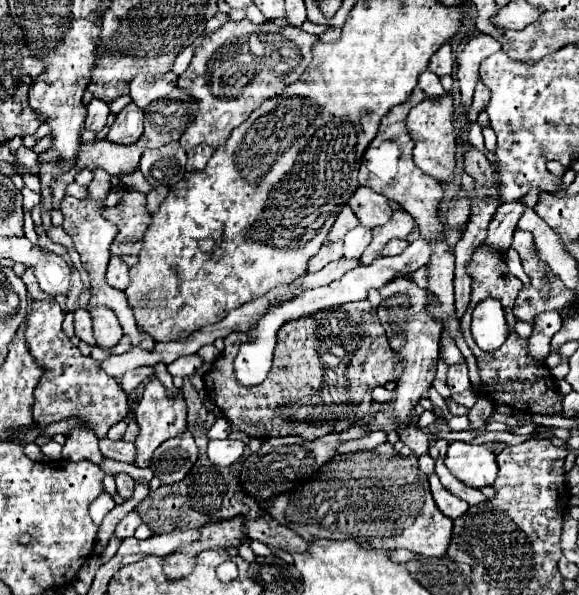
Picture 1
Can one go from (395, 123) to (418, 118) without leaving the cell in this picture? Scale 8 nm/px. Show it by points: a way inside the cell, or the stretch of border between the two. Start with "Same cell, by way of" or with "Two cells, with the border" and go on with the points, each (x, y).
Two cells, with the border (425, 96), (422, 102), (411, 108), (406, 119), (408, 131), (414, 142), (413, 160), (425, 174), (432, 176), (443, 184)

